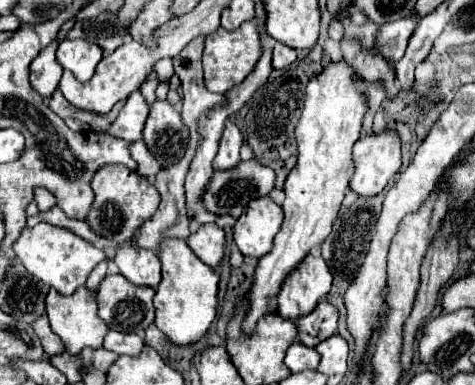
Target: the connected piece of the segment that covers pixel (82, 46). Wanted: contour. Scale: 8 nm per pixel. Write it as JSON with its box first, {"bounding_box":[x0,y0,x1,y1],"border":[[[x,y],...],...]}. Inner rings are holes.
{"bounding_box":[57,39,103,81],"border":[[[67,39],[57,49],[57,61],[63,65],[63,69],[69,69],[79,81],[89,81],[93,77],[101,57],[103,49],[85,39]]]}

